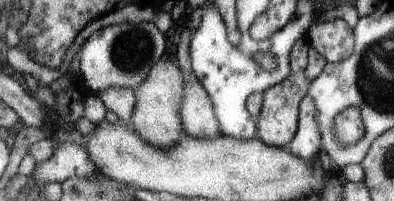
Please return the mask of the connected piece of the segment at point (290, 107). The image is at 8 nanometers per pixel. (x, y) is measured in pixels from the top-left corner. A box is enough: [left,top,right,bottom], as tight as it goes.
[257,34,310,148]

